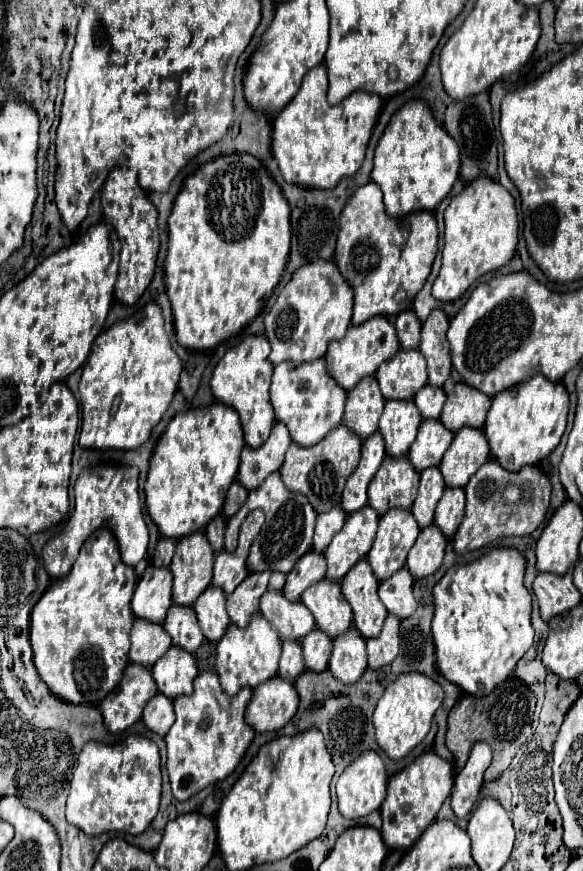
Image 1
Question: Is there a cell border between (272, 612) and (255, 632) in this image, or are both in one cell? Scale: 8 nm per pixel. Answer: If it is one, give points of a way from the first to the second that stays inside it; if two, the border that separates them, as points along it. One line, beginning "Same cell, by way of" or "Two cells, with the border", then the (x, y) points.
Two cells, with the border (259, 614), (278, 632), (282, 643)

